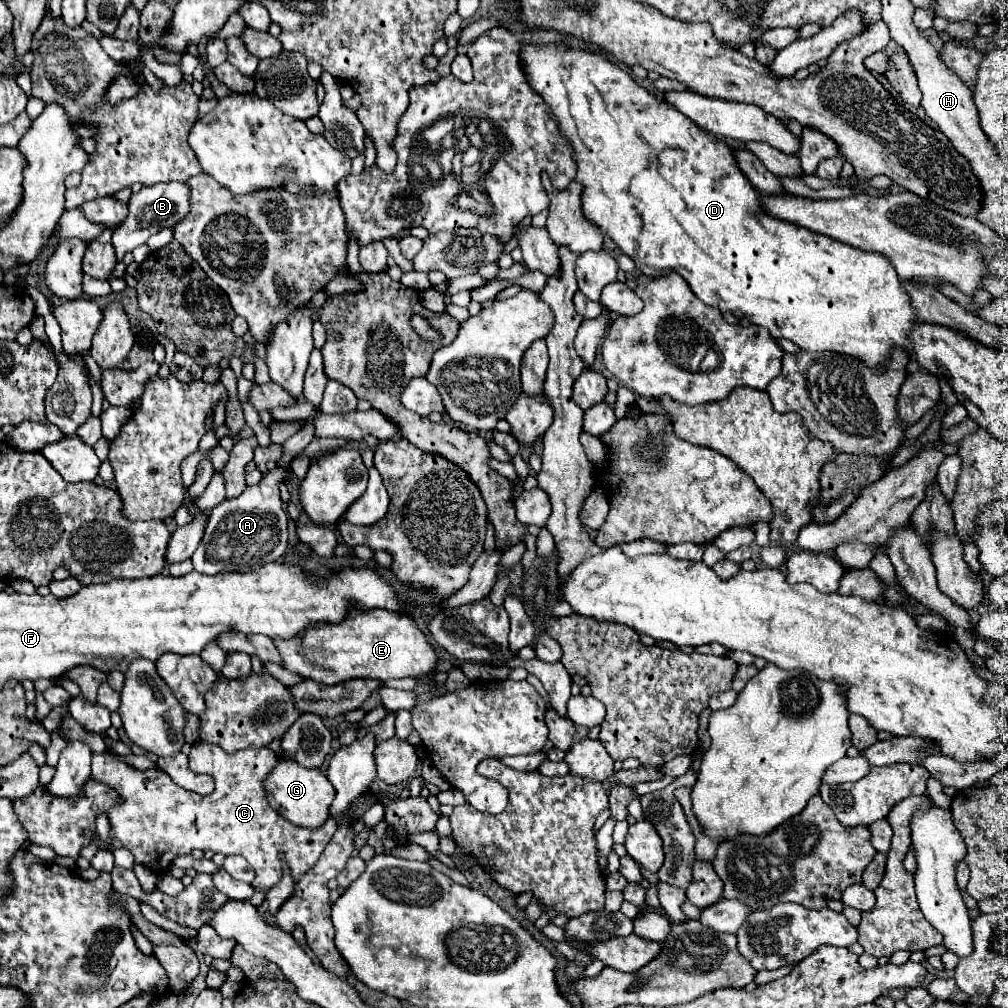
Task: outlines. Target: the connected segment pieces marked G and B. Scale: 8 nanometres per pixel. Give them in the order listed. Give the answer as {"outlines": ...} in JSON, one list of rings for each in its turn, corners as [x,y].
{"outlines":[[[[280,758],[264,784],[270,806],[278,810],[286,820],[294,822],[296,826],[316,830],[330,818],[328,810],[336,792],[334,786],[328,782],[328,778],[322,774],[322,770],[308,770],[304,766],[298,766],[296,762],[286,762]]],[[[182,182],[156,184],[156,186],[148,186],[148,188],[142,188],[140,192],[132,194],[132,198],[128,202],[128,208],[130,208],[128,218],[114,230],[114,236],[112,236],[117,262],[124,258],[126,252],[134,250],[140,244],[146,244],[146,240],[152,234],[156,234],[164,228],[174,228],[188,214],[188,206],[190,206],[188,198],[190,198],[188,184],[182,184]]]]}

